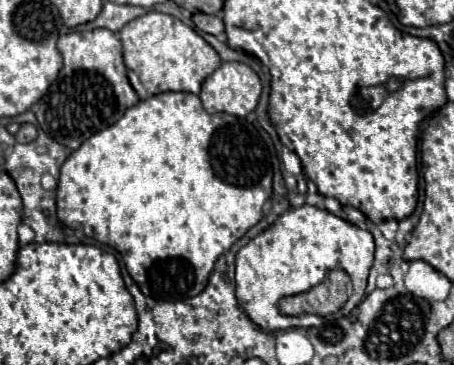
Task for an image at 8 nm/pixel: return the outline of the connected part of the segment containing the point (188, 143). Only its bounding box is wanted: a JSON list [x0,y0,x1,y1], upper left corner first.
[57,92,273,300]

